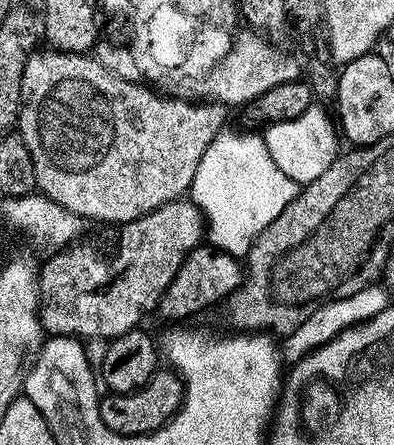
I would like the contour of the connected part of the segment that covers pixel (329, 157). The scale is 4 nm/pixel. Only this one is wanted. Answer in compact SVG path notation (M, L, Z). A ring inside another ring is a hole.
M319 103L311 104L297 119L272 122L263 131L266 149L273 156L273 161L297 185L307 184L323 175L341 153L341 139L334 120L322 107Z

